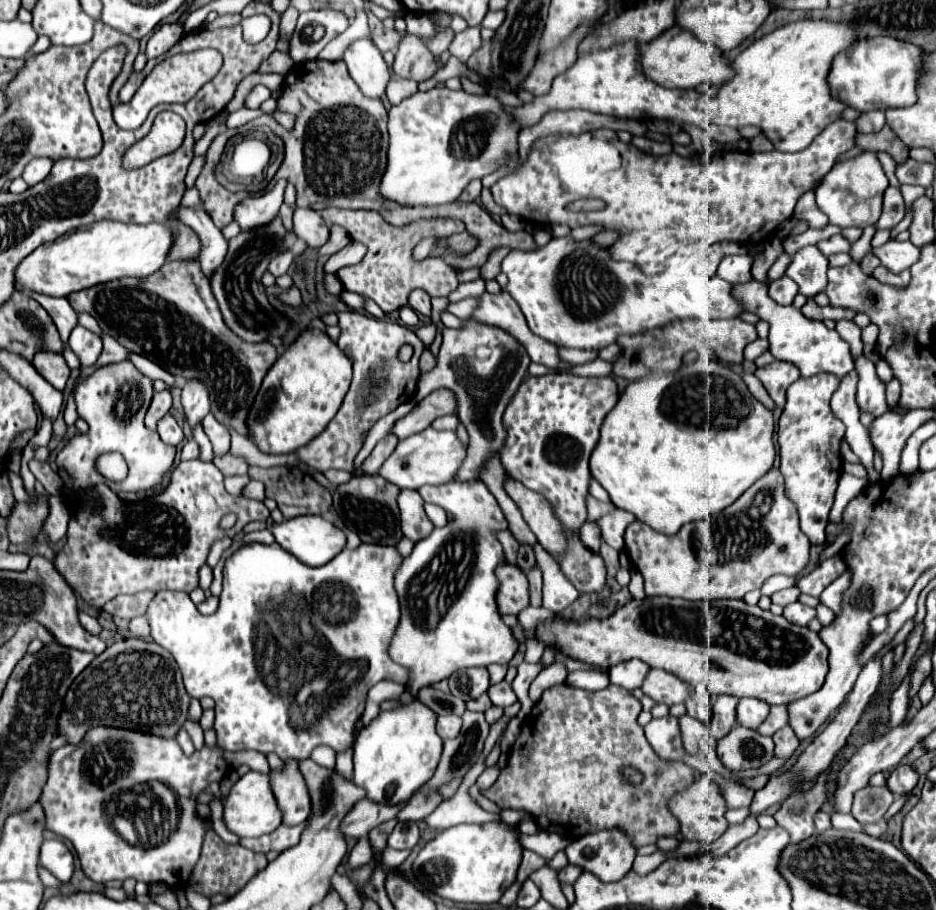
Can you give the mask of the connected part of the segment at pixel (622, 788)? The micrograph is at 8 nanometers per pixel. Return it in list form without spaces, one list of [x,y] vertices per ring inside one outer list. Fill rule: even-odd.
[[[568,683],[552,685],[544,691],[542,699],[522,721],[520,737],[508,751],[508,761],[500,771],[498,781],[490,789],[480,793],[502,809],[526,809],[540,829],[564,835],[568,839],[578,839],[600,829],[622,827],[634,839],[634,845],[642,847],[648,843],[656,843],[662,835],[676,835],[680,831],[680,825],[668,811],[666,803],[676,791],[684,789],[692,777],[696,777],[696,771],[684,763],[664,763],[662,759],[658,759],[652,747],[648,747],[644,731],[636,721],[640,711],[640,699],[616,685],[608,685],[602,691],[586,691]],[[624,765],[640,769],[644,773],[644,781],[636,787],[626,783],[620,777],[620,767]]]

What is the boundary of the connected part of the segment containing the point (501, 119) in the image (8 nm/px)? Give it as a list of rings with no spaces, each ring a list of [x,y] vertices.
[[[436,87],[426,93],[416,93],[394,105],[388,111],[388,165],[380,181],[380,197],[394,201],[402,207],[430,207],[444,205],[458,199],[462,189],[472,179],[482,179],[492,173],[508,153],[518,149],[516,137],[520,127],[512,123],[502,105],[490,95],[470,95],[466,91],[450,91],[446,87]]]

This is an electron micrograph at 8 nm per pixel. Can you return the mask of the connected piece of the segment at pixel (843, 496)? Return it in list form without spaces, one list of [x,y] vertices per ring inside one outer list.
[[[842,473],[840,481],[838,481],[838,489],[836,489],[836,497],[834,497],[834,505],[832,505],[832,511],[830,511],[830,517],[828,521],[830,523],[842,523],[842,513],[846,509],[846,505],[862,495],[868,487],[868,481],[866,479],[858,479],[854,475],[848,475],[848,473]]]

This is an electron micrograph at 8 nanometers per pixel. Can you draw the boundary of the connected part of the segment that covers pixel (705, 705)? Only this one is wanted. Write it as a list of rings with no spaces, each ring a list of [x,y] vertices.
[[[698,685],[696,695],[686,701],[686,715],[708,725],[710,719],[712,719],[712,709],[710,709],[710,701],[706,697],[708,697],[708,691]]]

